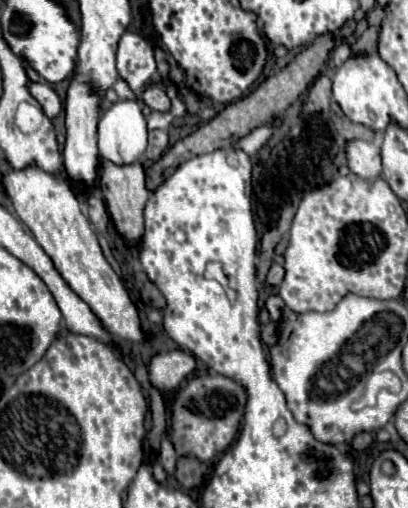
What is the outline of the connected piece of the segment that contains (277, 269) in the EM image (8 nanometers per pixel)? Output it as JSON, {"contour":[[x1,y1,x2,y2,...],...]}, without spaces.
{"contour":[[272,264,268,276,266,276,266,284,268,286,278,286,284,280,284,268,280,264]]}

